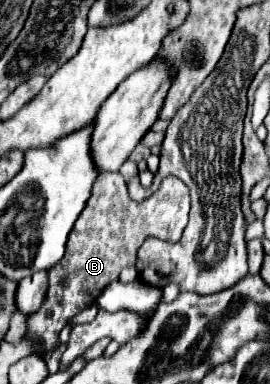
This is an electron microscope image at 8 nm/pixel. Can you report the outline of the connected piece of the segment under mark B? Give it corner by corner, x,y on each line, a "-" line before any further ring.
102,172
94,184
92,198
70,232
62,262
48,270
48,294
42,308
28,316
28,334
42,338
46,352
54,350
58,346
58,334
68,320
76,312
92,306
102,290
118,280
124,266
134,266
136,250
148,236
178,242
188,222
188,210
188,186
182,186
182,182
174,176
164,178
150,198
134,202
128,196
126,182
120,172

